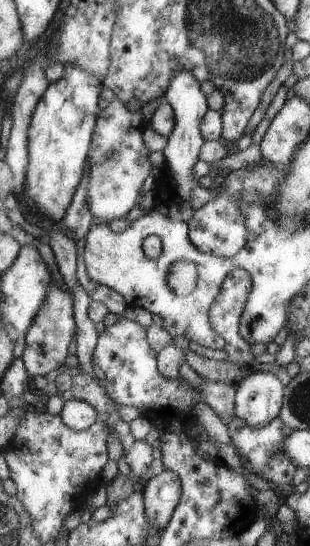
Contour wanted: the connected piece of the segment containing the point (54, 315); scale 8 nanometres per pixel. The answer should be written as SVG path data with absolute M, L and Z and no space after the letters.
M53 285L47 295L47 301L39 309L31 329L25 336L26 348L22 359L25 361L30 378L44 377L63 366L71 353L71 341L75 339L76 332L78 326L74 317L74 297L71 297L63 287Z

